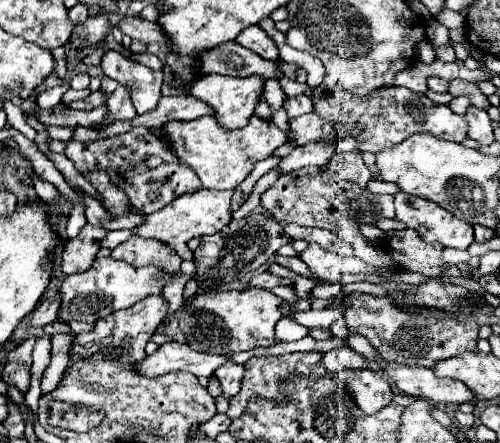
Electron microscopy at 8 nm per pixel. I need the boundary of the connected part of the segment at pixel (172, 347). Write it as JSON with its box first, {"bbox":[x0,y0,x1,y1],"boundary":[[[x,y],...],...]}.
{"bbox":[137,342,231,376],"boundary":[[[167,342],[161,344],[153,356],[147,356],[141,364],[137,364],[137,370],[141,370],[145,376],[161,376],[171,370],[193,372],[195,376],[211,376],[225,362],[231,360],[221,354],[195,352],[181,342]]]}

